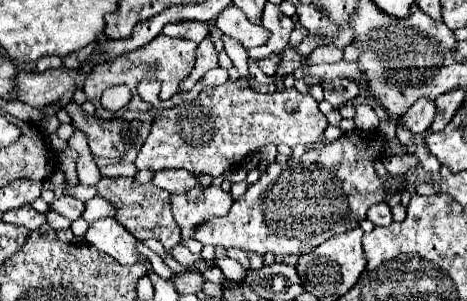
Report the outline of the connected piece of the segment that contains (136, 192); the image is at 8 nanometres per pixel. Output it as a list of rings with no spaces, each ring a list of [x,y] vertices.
[[[102,177],[96,185],[98,195],[108,199],[112,205],[116,205],[116,219],[140,241],[156,237],[166,251],[170,251],[176,243],[180,243],[180,229],[176,227],[176,221],[172,219],[170,211],[170,193],[166,189],[158,189],[152,183],[140,185],[132,181],[130,177]]]

